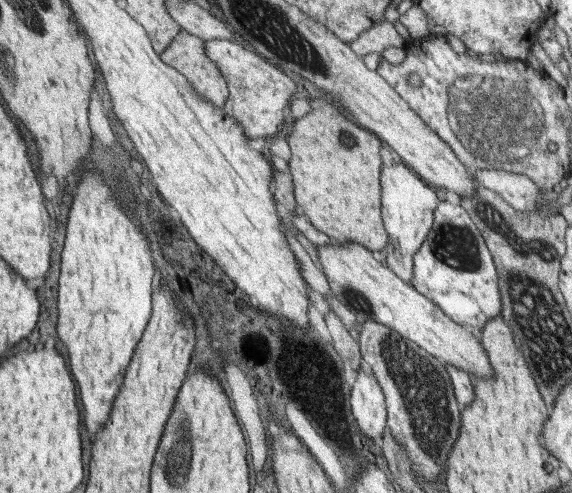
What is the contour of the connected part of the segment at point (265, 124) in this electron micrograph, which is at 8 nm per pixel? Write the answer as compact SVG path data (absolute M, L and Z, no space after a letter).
M214 39L205 42L208 57L218 65L230 89L230 98L223 108L244 127L244 133L252 139L274 137L284 122L284 108L288 108L296 82L272 64L266 64L254 51L247 50L239 42Z

